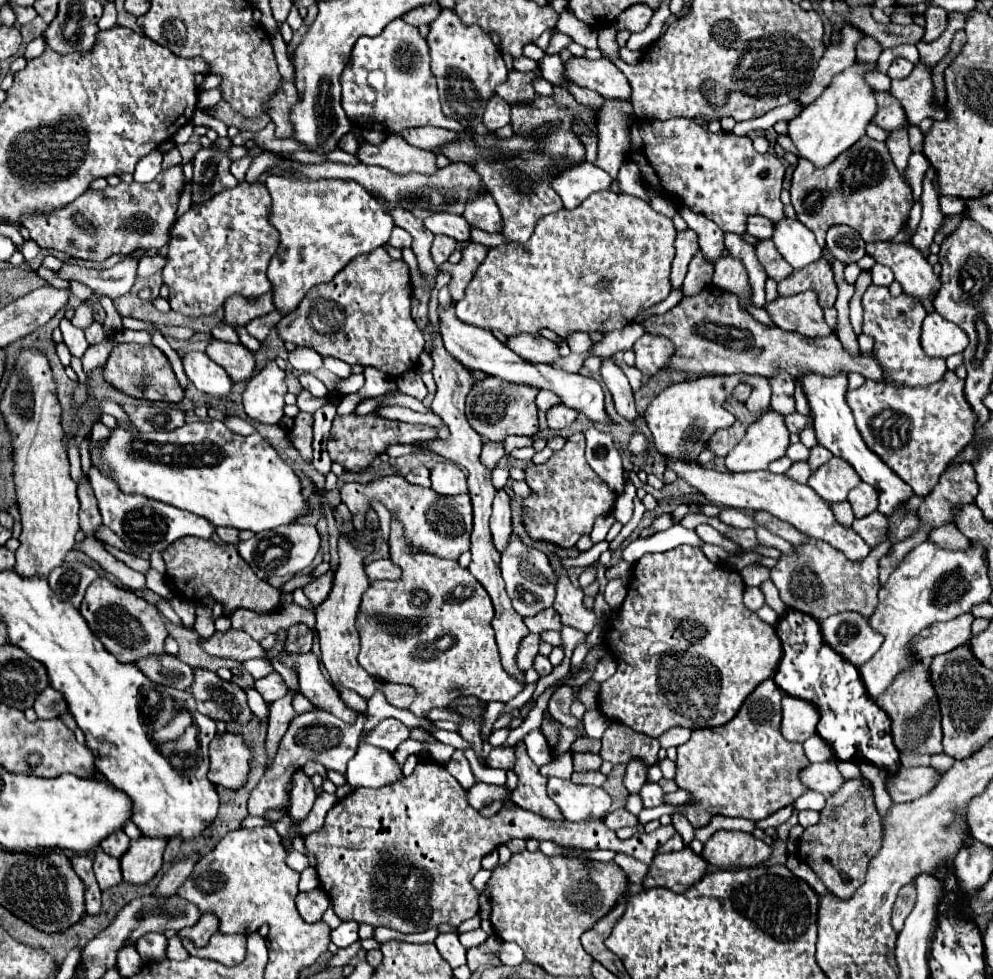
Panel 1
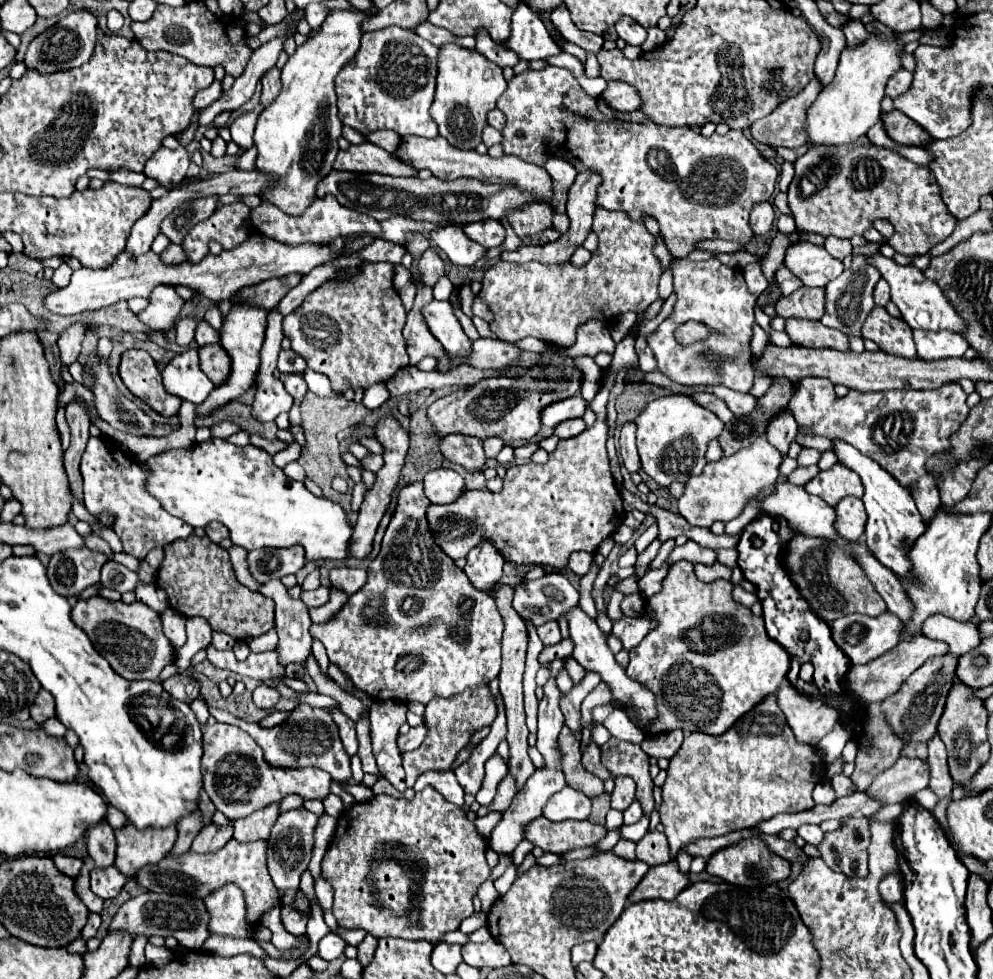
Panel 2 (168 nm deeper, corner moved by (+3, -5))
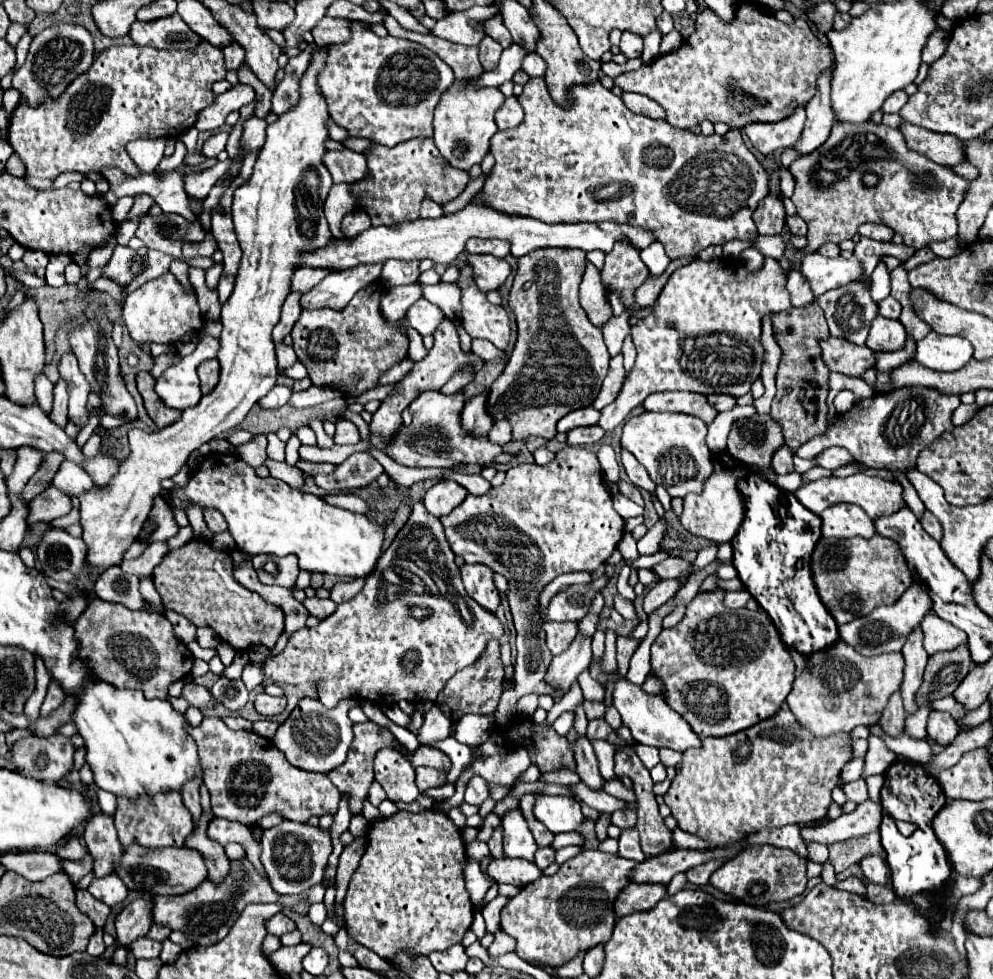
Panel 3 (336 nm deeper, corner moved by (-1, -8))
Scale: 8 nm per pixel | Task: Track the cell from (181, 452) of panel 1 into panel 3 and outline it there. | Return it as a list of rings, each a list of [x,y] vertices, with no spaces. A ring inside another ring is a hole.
[[[208,454],[208,458],[202,458],[186,486],[174,484],[170,502],[180,510],[196,504],[202,510],[214,508],[222,512],[240,550],[252,556],[296,554],[300,568],[308,572],[364,578],[374,570],[384,538],[382,528],[364,514],[330,506],[322,498],[290,488],[272,476],[260,478],[250,464],[234,454]]]

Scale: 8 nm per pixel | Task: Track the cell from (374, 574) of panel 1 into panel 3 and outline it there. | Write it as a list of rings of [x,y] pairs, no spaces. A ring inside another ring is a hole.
[[[356,578],[346,580],[346,582],[336,582],[334,588],[330,590],[330,598],[332,598],[336,604],[348,602],[348,600],[352,600],[352,598],[362,590],[362,586],[364,586],[364,582],[356,582]]]

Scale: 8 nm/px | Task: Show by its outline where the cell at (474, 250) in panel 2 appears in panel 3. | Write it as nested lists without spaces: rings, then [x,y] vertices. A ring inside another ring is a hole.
[[[464,252],[464,256],[466,262],[472,266],[474,282],[482,292],[498,290],[510,274],[510,266],[506,260],[492,258],[488,254],[468,254],[468,252]]]

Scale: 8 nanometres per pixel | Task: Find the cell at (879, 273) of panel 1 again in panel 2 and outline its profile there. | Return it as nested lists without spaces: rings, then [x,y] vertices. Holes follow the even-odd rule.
[[[878,281],[878,285],[874,287],[874,301],[876,301],[876,305],[880,305],[880,307],[886,307],[886,303],[890,301],[888,285],[884,285],[882,281]]]

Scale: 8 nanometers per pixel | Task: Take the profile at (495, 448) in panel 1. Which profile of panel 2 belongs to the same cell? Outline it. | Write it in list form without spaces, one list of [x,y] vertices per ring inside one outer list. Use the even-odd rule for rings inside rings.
[[[490,437],[484,441],[484,451],[486,451],[486,457],[496,457],[498,451],[504,447],[504,441],[500,437]]]

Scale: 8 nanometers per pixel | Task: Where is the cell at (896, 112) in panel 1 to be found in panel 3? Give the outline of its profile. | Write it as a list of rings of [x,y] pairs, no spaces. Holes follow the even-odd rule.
[[[902,124],[900,132],[906,138],[910,150],[938,162],[944,166],[954,166],[964,162],[964,144],[950,134],[932,134],[920,126]]]

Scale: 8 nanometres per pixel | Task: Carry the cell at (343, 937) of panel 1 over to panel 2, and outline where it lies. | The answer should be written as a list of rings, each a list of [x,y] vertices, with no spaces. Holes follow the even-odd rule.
[[[328,933],[328,935],[324,935],[324,937],[320,939],[320,945],[318,945],[318,957],[326,959],[326,961],[332,961],[332,959],[336,959],[336,957],[342,955],[344,947],[346,947],[346,943],[344,943],[338,935]]]

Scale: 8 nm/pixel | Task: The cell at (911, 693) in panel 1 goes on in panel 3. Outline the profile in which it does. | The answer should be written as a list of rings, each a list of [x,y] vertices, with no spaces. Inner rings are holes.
[[[960,646],[958,650],[952,650],[952,652],[932,654],[926,664],[922,686],[916,694],[918,708],[928,708],[932,712],[934,710],[930,706],[932,700],[950,696],[964,680],[964,676],[970,672],[970,664],[972,664],[972,658],[966,646]]]

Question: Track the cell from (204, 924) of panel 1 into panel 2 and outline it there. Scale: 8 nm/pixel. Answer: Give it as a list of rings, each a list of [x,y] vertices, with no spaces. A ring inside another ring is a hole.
[[[226,883],[220,889],[212,891],[204,899],[210,913],[210,931],[212,935],[232,935],[232,937],[250,937],[252,927],[246,921],[246,903],[244,893],[234,885]]]

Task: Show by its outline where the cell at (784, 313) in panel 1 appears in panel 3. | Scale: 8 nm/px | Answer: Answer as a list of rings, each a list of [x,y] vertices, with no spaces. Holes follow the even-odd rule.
[[[830,336],[820,340],[820,348],[824,364],[846,376],[860,378],[870,366],[874,366],[874,354],[868,346],[856,346],[852,342],[844,342],[844,338]]]

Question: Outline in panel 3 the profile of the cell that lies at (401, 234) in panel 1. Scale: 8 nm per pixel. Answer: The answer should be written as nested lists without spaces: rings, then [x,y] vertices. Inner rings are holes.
[[[382,262],[378,264],[362,264],[354,266],[352,270],[336,270],[328,272],[320,284],[316,284],[312,290],[304,294],[304,308],[306,310],[316,310],[316,308],[334,308],[342,310],[352,296],[364,288],[368,282],[380,280],[382,272]]]

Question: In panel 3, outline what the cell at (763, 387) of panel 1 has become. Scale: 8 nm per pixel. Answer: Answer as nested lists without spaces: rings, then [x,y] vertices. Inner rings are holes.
[[[764,257],[764,266],[758,274],[750,274],[746,266],[740,260],[692,260],[690,264],[676,268],[666,286],[662,288],[658,302],[654,306],[654,312],[640,320],[632,328],[632,340],[638,350],[636,364],[626,378],[624,390],[620,396],[600,410],[600,426],[610,432],[614,430],[632,408],[642,404],[652,392],[664,392],[664,390],[688,390],[688,392],[700,392],[700,394],[730,394],[730,396],[744,396],[750,392],[752,382],[760,376],[762,366],[762,354],[764,348],[760,344],[760,322],[762,316],[768,312],[780,312],[788,310],[790,296],[786,290],[786,274],[780,268],[778,260]]]

